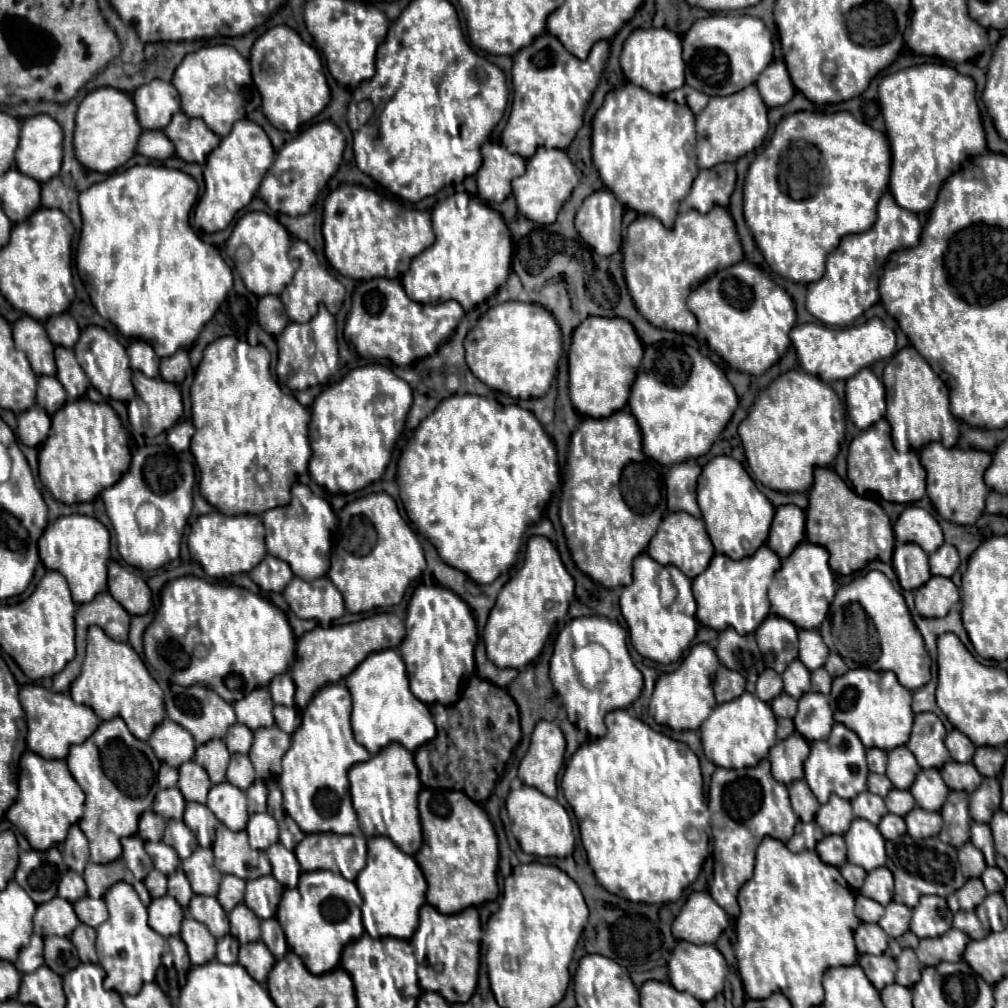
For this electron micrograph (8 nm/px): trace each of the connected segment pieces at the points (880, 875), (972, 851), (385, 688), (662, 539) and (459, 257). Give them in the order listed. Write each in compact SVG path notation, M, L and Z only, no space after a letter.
M877 867L877 869L869 871L865 885L861 887L859 893L875 899L877 903L881 903L885 907L893 897L893 875L891 875L891 871L887 867Z
M969 841L959 849L959 865L961 865L961 871L965 873L967 879L979 877L987 867L983 853L977 847L973 847Z
M395 649L373 651L353 673L347 677L347 687L353 697L353 713L351 727L355 739L373 755L385 745L397 741L405 745L405 749L413 751L417 745L431 741L435 737L435 723L429 713L429 707L419 701L409 689L409 677L405 669L405 661Z
M677 511L677 513L667 513L663 517L657 533L649 541L647 553L657 563L661 563L661 565L675 565L689 579L693 579L699 573L703 573L705 567L709 565L709 561L713 557L713 545L709 541L709 535L705 533L705 523L701 519L697 519L697 517L693 517L693 515L685 513L685 511Z
M456 192L432 209L432 227L437 243L411 261L401 283L417 303L441 303L455 299L465 311L491 297L505 281L511 269L511 235L503 217L477 201L469 214L470 195Z

